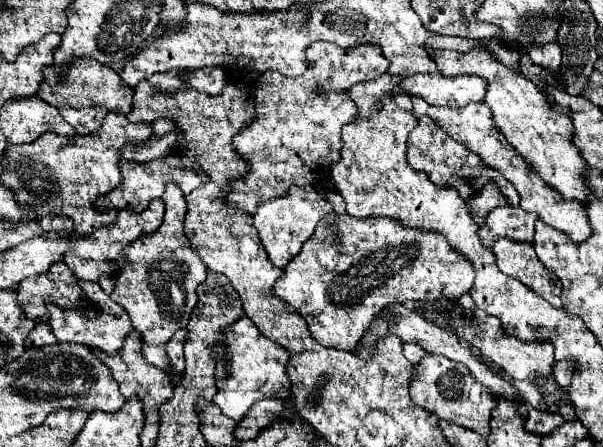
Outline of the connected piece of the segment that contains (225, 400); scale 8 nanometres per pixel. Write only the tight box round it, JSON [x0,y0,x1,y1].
[213,317,291,423]

